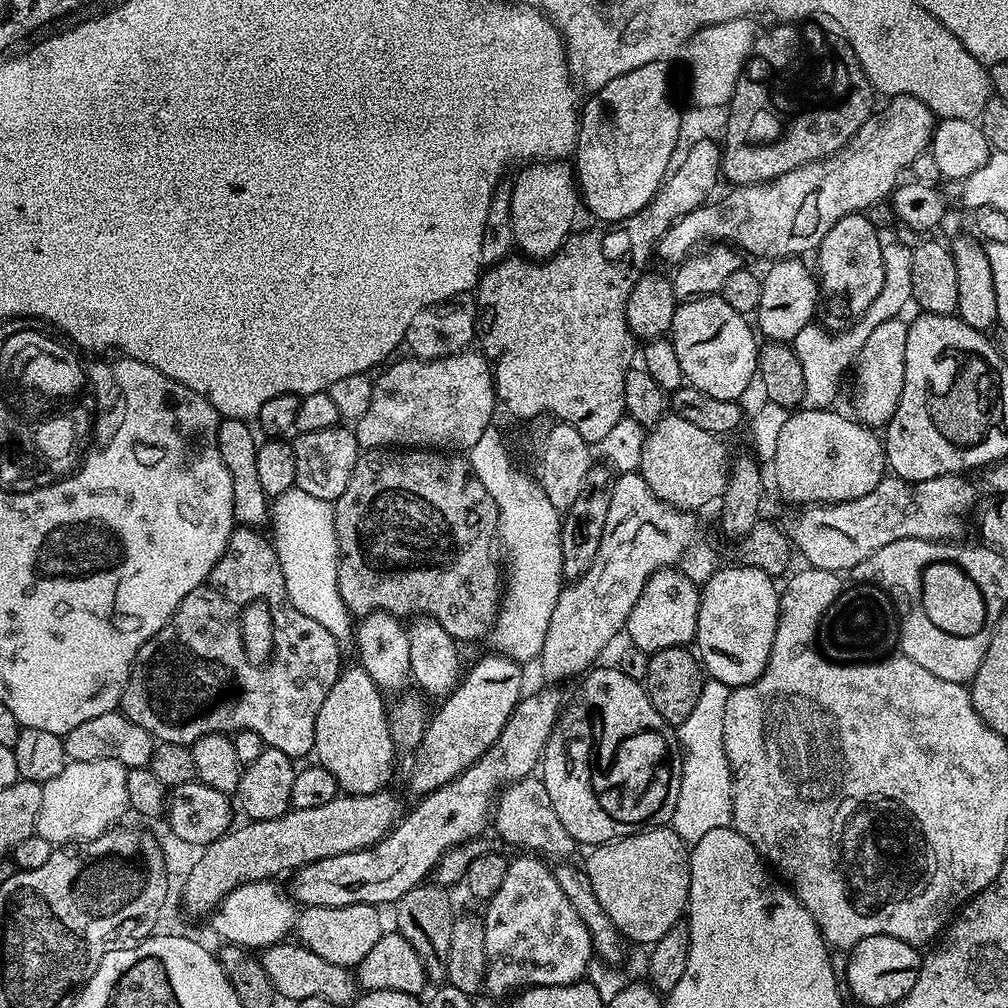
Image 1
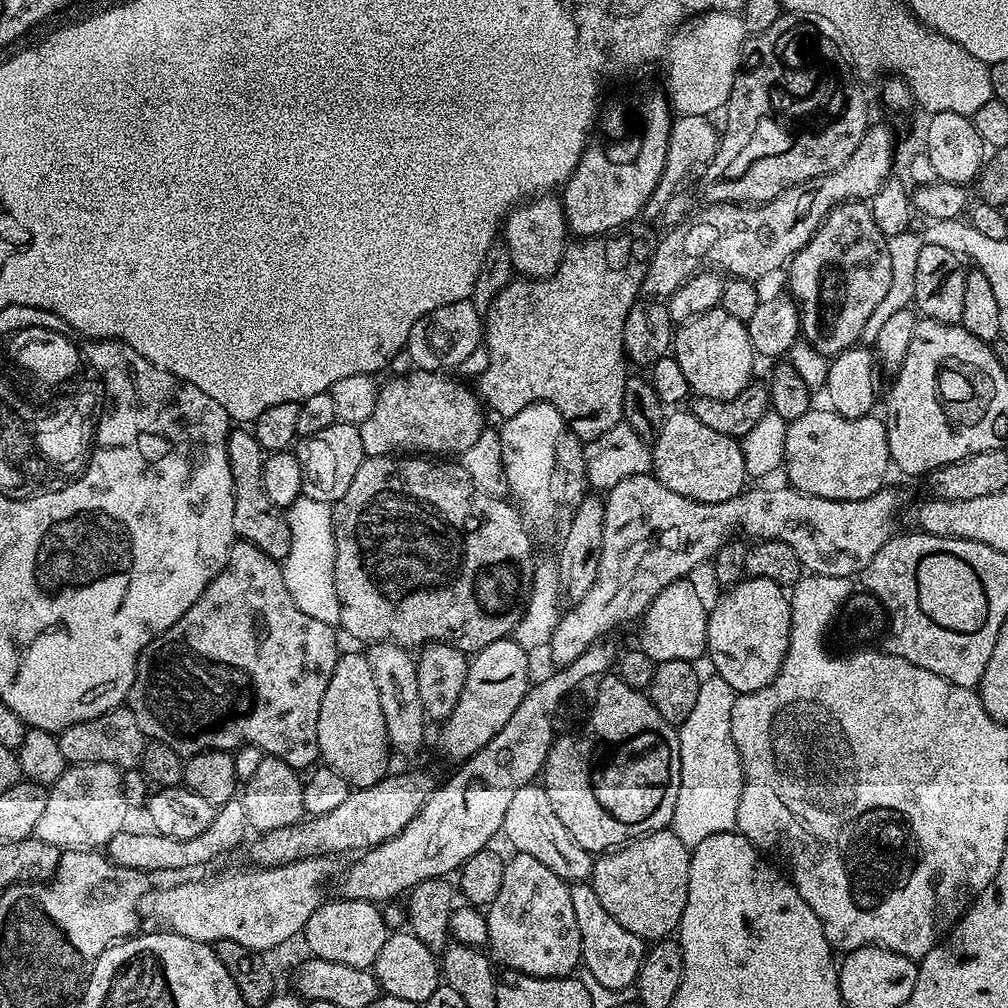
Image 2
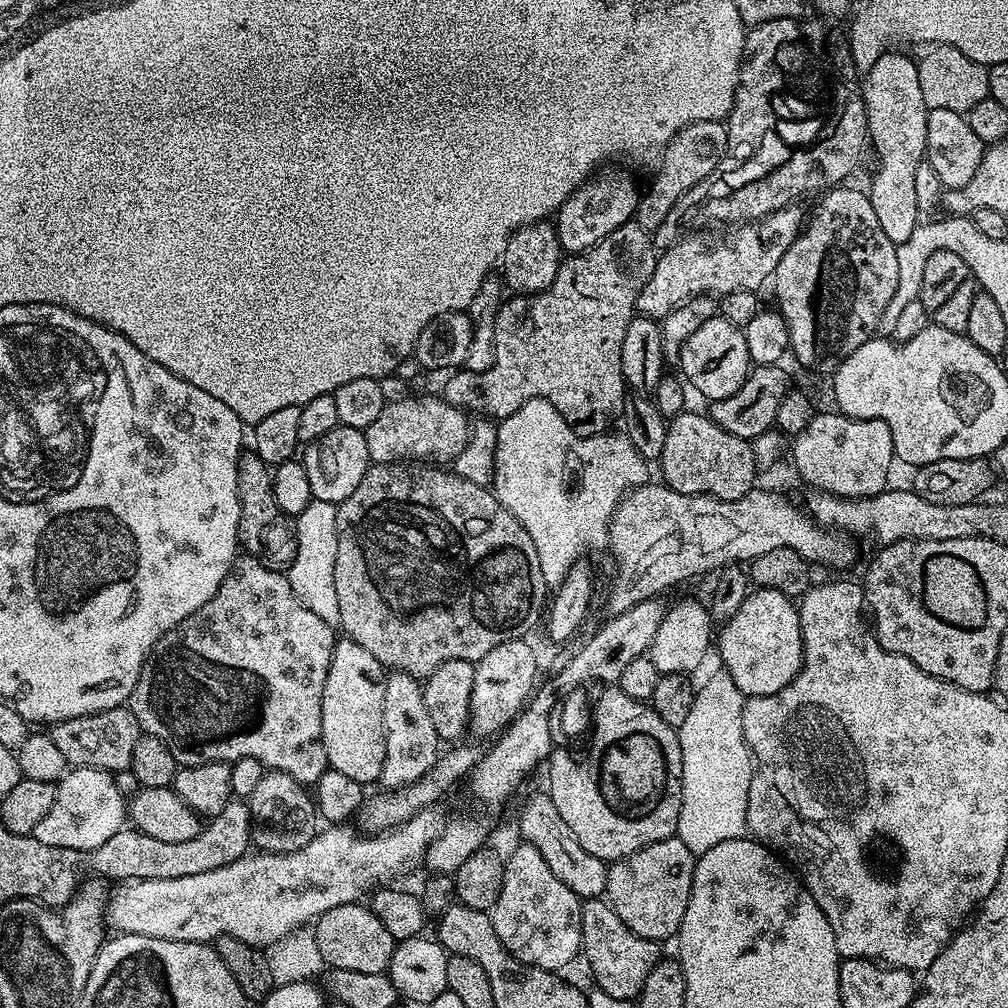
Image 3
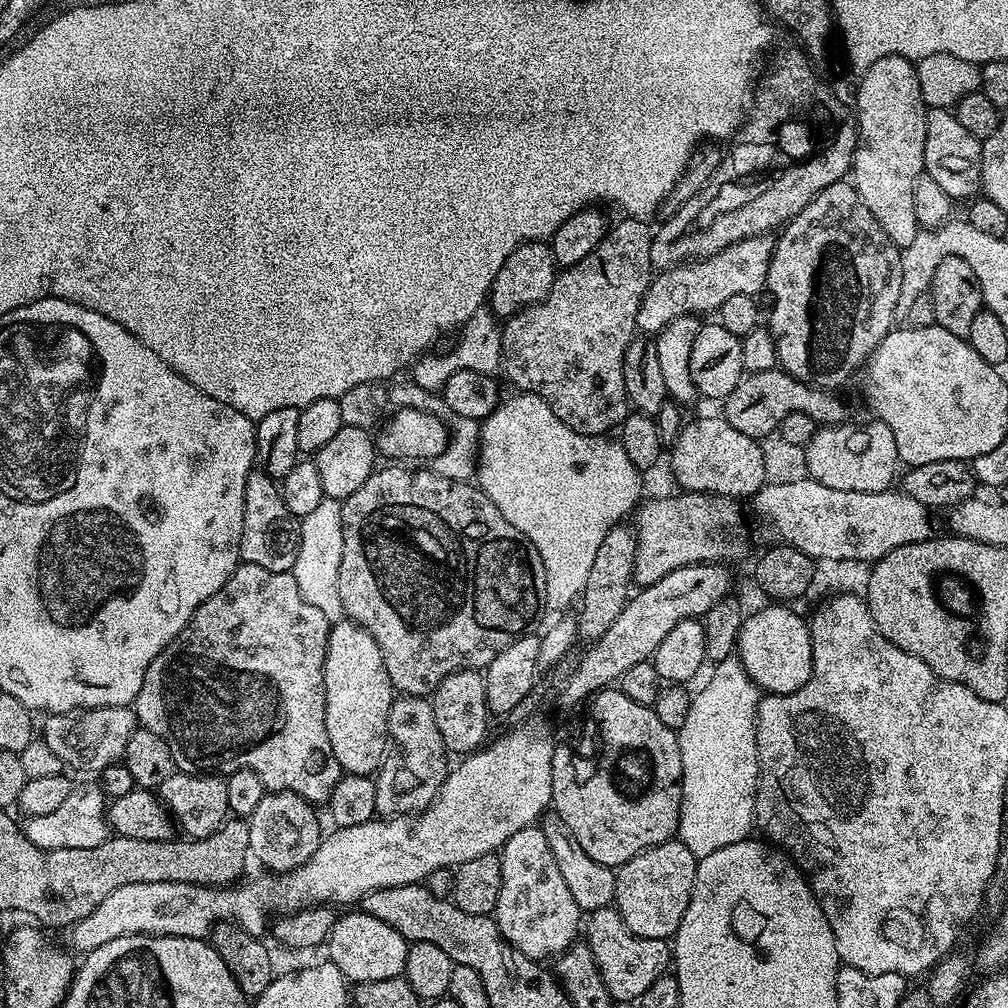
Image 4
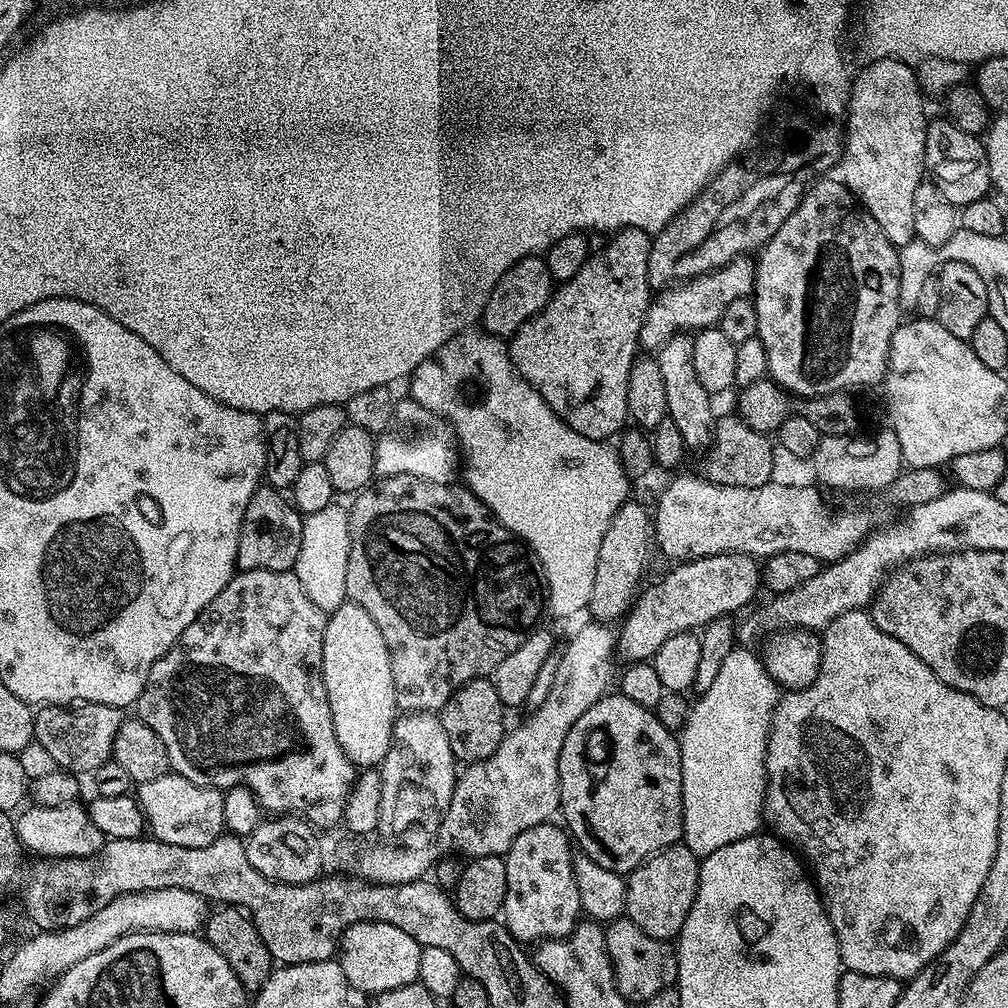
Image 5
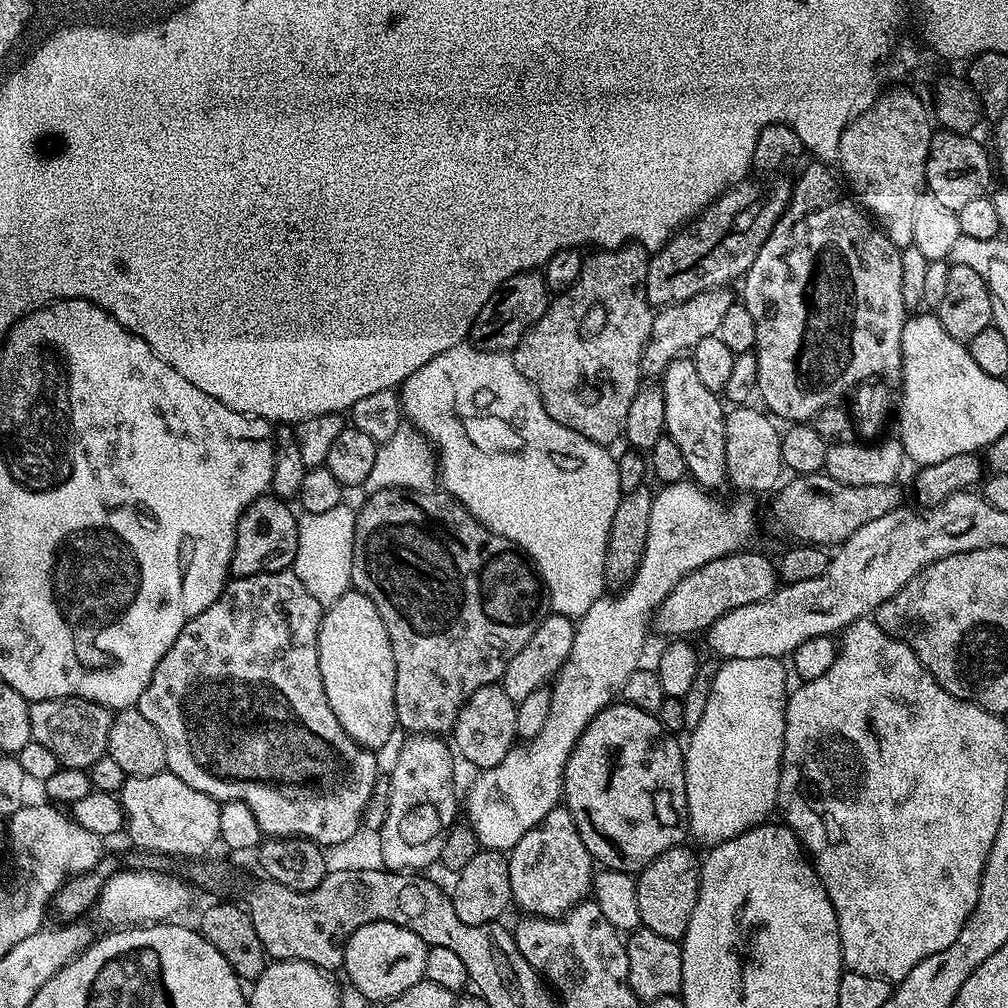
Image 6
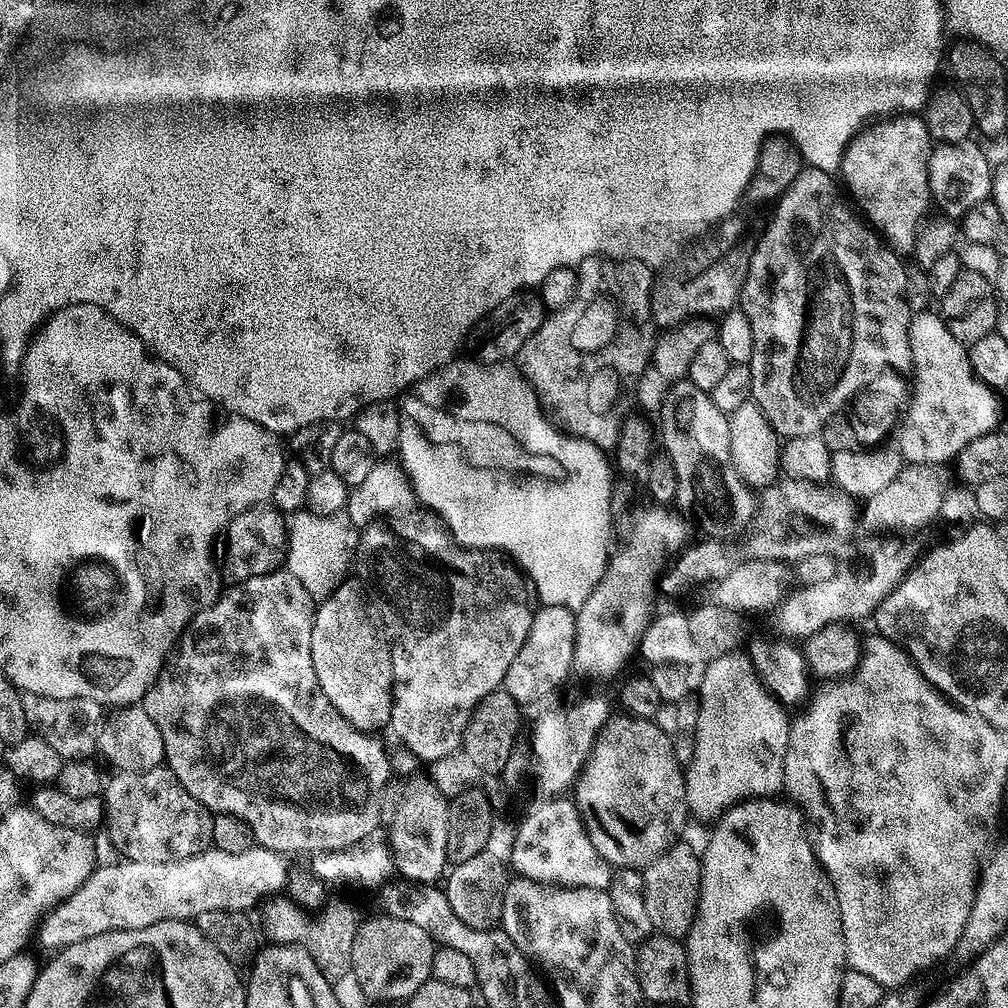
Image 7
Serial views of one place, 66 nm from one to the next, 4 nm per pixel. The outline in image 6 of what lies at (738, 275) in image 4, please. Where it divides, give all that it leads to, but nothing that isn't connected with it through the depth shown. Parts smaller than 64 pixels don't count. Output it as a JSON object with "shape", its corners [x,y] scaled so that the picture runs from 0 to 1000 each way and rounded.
{"shape":[[[725,285],[700,288],[696,292],[688,292],[688,296],[681,300],[664,302],[663,305],[654,307],[647,314],[645,335],[641,339],[639,354],[635,360],[636,370],[640,374],[658,374],[661,363],[665,363],[665,359],[686,350],[687,346],[692,343],[692,339],[696,339],[696,335],[709,333],[717,313],[720,313],[720,308],[724,308],[728,300],[726,289]]]}

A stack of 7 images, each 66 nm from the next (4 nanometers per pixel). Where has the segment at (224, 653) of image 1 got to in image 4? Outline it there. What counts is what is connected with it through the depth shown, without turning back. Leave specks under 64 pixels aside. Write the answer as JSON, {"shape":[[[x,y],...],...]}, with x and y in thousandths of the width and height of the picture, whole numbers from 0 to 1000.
{"shape":[[[241,558],[235,560],[232,569],[228,569],[220,585],[204,593],[204,597],[200,597],[200,601],[196,601],[196,605],[188,613],[188,617],[185,617],[183,624],[159,646],[153,657],[149,657],[145,673],[141,677],[141,685],[137,685],[133,695],[138,721],[153,724],[153,728],[157,728],[157,732],[161,732],[165,740],[169,740],[169,748],[180,766],[225,768],[247,762],[252,764],[252,768],[256,768],[256,772],[260,772],[263,783],[272,786],[291,786],[311,800],[320,799],[327,792],[331,780],[339,769],[337,758],[331,752],[331,744],[327,744],[327,728],[323,728],[321,658],[326,626],[327,617],[323,609],[319,609],[319,605],[308,601],[308,597],[300,593],[300,585],[296,585],[296,577],[289,567],[273,567]]]}

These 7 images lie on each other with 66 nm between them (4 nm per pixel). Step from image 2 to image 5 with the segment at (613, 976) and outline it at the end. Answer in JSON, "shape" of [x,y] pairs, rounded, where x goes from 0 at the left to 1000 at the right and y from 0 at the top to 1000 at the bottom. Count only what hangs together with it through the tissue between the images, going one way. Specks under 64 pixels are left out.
{"shape":[[[616,911],[602,918],[599,926],[601,942],[607,951],[607,961],[613,982],[625,994],[638,994],[649,990],[659,980],[671,975],[673,953],[670,939],[664,934],[645,931],[628,913]]]}

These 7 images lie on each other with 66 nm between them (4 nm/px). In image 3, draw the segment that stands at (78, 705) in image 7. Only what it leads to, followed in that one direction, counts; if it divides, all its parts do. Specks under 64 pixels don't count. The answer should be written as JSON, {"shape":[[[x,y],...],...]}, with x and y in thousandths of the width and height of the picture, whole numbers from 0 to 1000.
{"shape":[[[127,700],[101,704],[88,710],[65,712],[51,719],[50,728],[62,752],[65,752],[71,762],[100,762],[102,766],[112,768],[131,761],[133,740],[137,740],[141,729],[137,712],[133,712]]]}

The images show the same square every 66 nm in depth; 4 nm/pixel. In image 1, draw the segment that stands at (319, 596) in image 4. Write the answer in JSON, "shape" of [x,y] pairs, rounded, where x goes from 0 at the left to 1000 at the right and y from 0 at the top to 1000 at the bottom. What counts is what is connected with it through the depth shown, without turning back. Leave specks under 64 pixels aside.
{"shape":[[[292,482],[269,497],[268,525],[288,597],[292,597],[304,613],[312,613],[312,617],[323,621],[327,629],[341,637],[350,626],[351,615],[335,585],[337,543],[333,537],[332,509],[330,497],[312,494]]]}

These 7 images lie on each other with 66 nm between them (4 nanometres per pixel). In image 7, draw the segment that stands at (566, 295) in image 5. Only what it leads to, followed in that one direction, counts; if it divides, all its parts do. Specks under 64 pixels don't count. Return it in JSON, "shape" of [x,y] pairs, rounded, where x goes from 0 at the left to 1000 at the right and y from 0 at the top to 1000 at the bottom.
{"shape":[[[594,253],[578,258],[573,271],[572,291],[568,298],[552,309],[545,309],[538,323],[522,335],[514,354],[514,364],[532,389],[537,407],[557,429],[607,446],[620,417],[628,408],[633,379],[647,357],[649,270],[635,258],[604,258],[602,254]]]}

